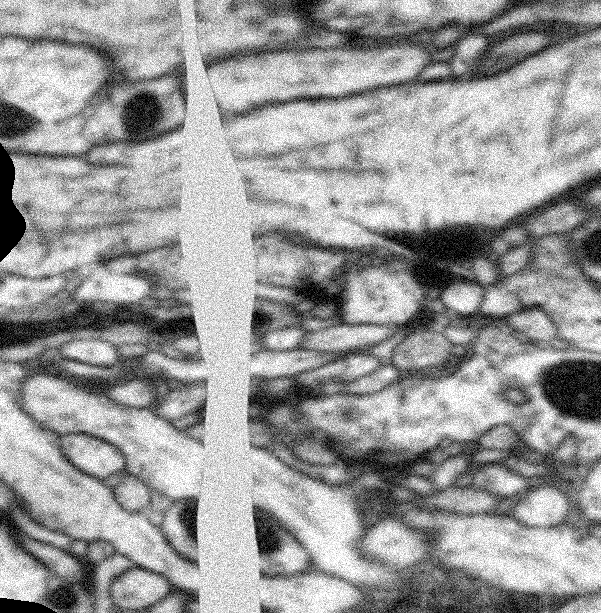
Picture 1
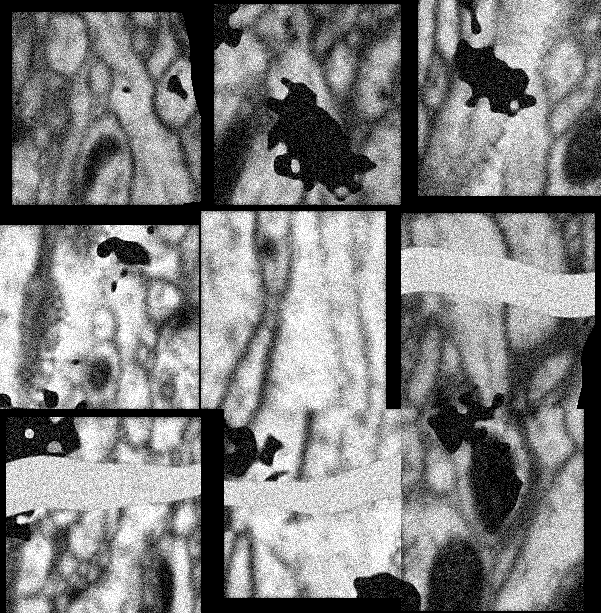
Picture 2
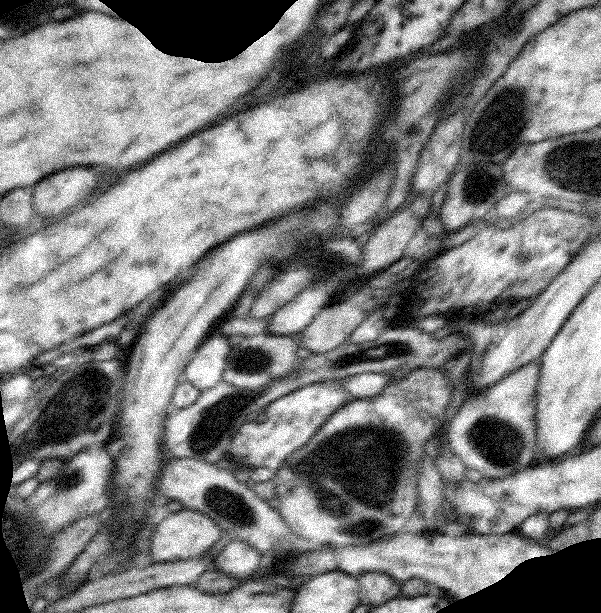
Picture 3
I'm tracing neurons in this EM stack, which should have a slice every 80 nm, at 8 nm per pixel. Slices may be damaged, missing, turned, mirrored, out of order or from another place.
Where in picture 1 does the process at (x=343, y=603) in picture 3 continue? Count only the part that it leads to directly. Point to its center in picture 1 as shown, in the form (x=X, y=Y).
(x=140, y=587)

